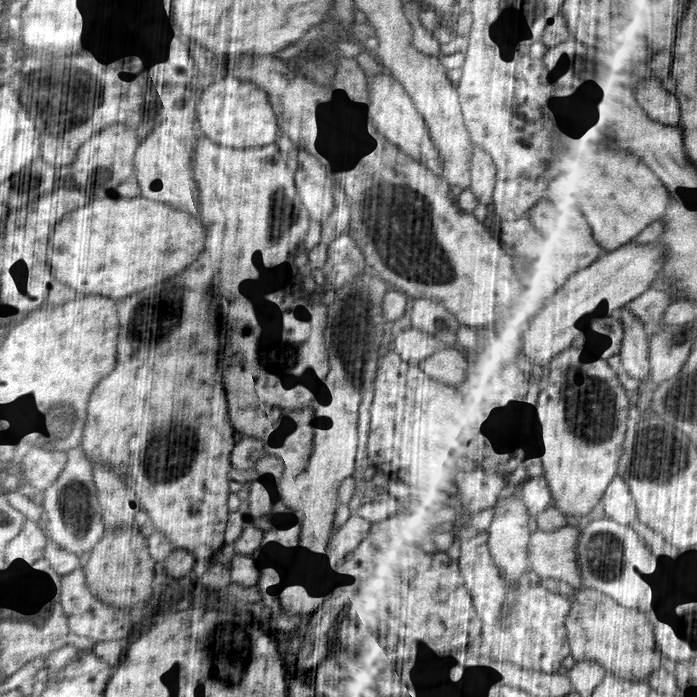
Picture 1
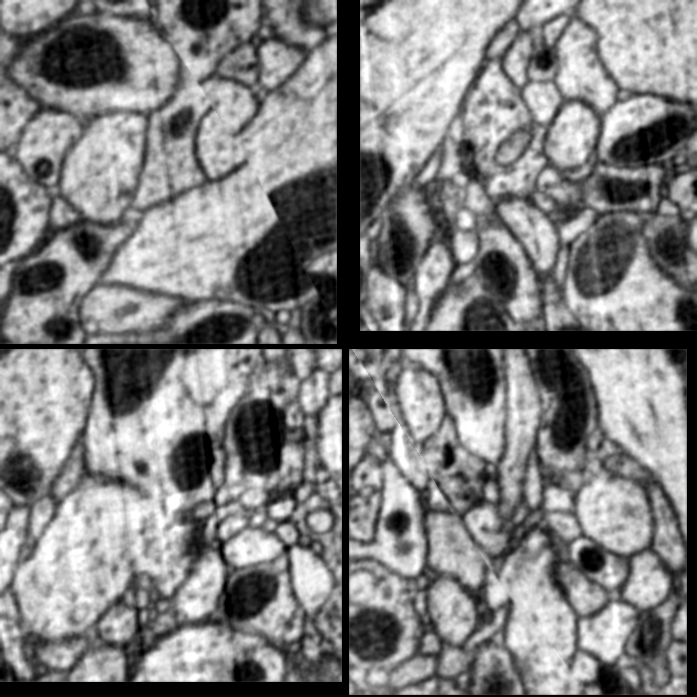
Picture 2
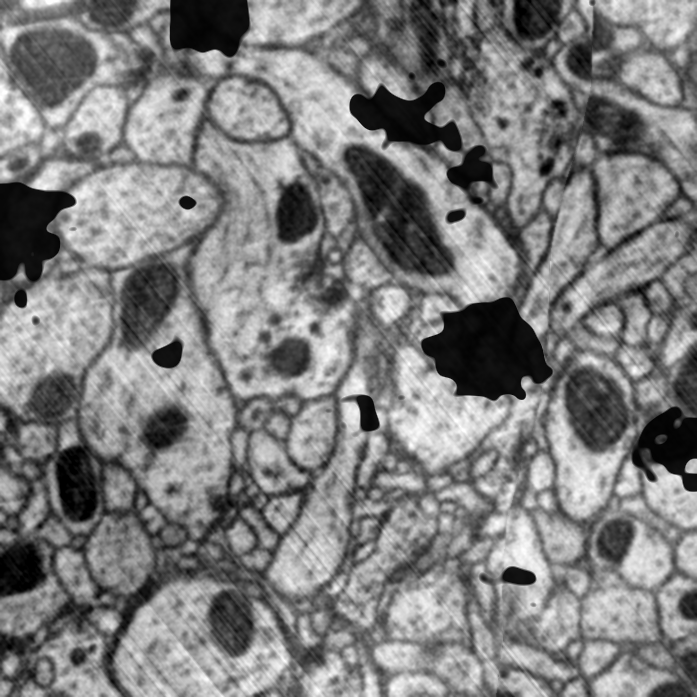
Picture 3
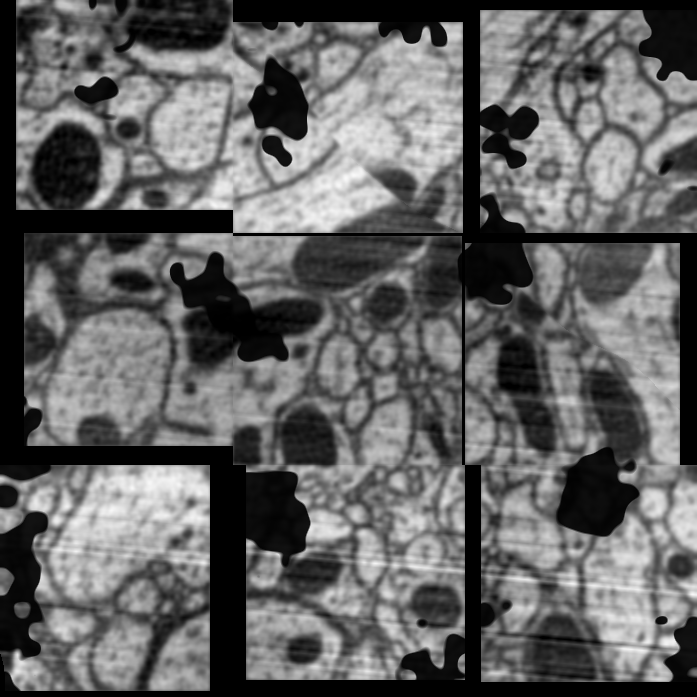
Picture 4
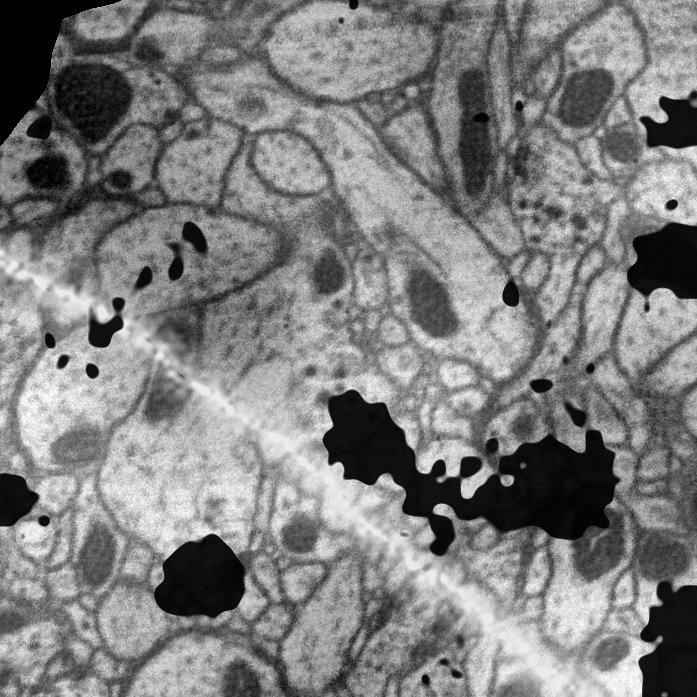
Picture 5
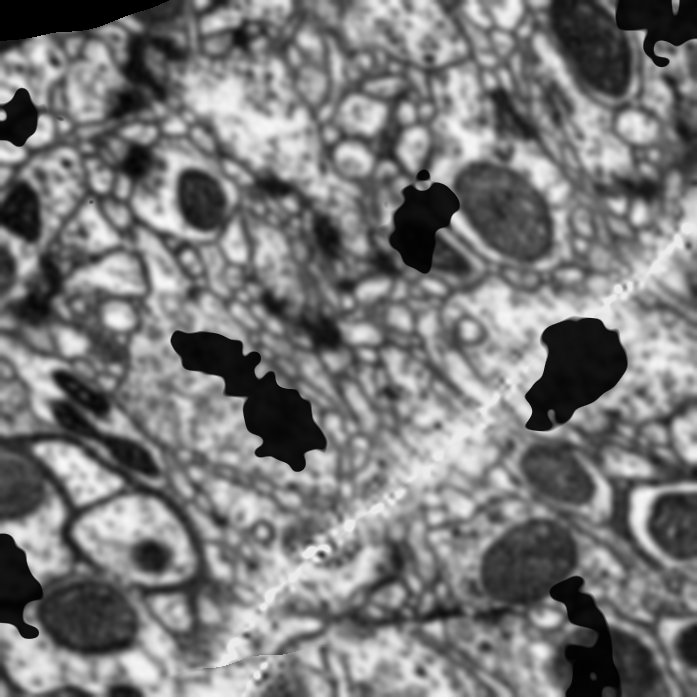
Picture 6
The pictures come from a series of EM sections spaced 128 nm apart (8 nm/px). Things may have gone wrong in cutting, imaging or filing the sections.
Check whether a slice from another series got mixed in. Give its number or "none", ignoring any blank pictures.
6

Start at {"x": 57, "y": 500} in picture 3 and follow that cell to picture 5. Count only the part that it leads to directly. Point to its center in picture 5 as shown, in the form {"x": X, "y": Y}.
{"x": 101, "y": 547}

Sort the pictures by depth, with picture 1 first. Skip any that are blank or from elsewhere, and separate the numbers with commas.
1, 3, 5, 4, 2

